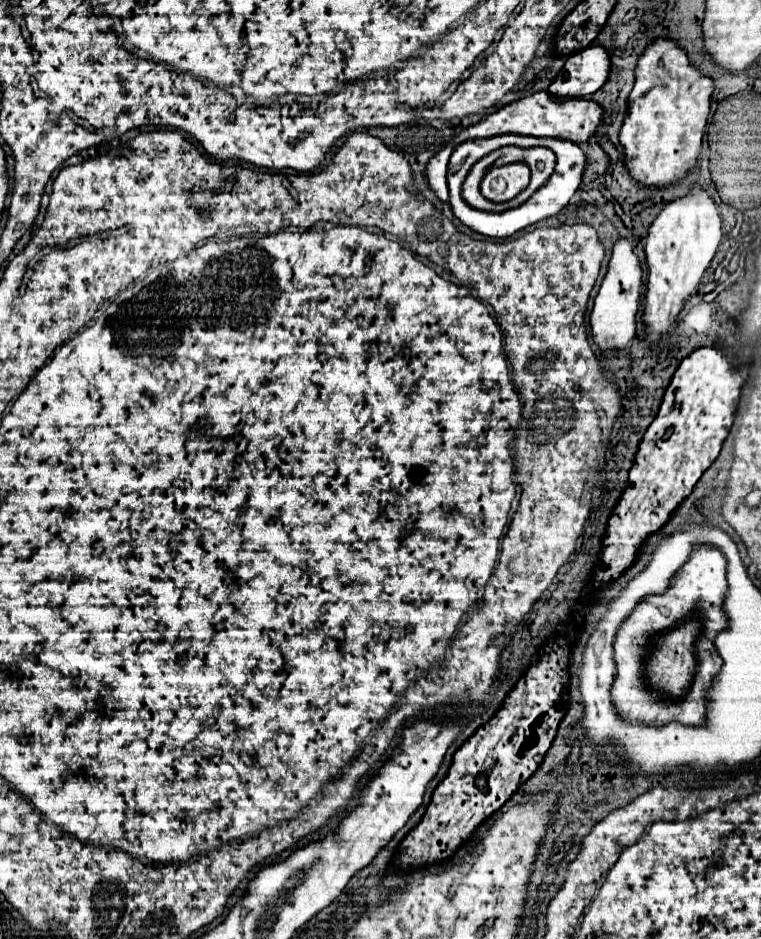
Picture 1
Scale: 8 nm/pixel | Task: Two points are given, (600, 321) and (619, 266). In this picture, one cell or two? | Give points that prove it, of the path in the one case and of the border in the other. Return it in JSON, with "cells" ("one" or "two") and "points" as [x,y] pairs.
{"cells":"one","points":[[612,296]]}

